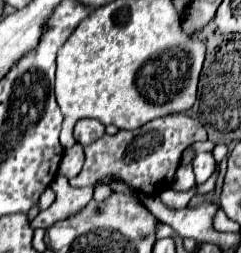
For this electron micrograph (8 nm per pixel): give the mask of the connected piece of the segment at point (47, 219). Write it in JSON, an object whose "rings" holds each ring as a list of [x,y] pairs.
{"rings":[[[57,175],[57,179],[51,183],[51,189],[57,193],[57,199],[49,209],[41,211],[31,221],[31,229],[49,229],[53,223],[81,211],[93,199],[93,189],[95,187],[89,185],[89,187],[75,189],[75,187],[69,187],[67,177]]]}

